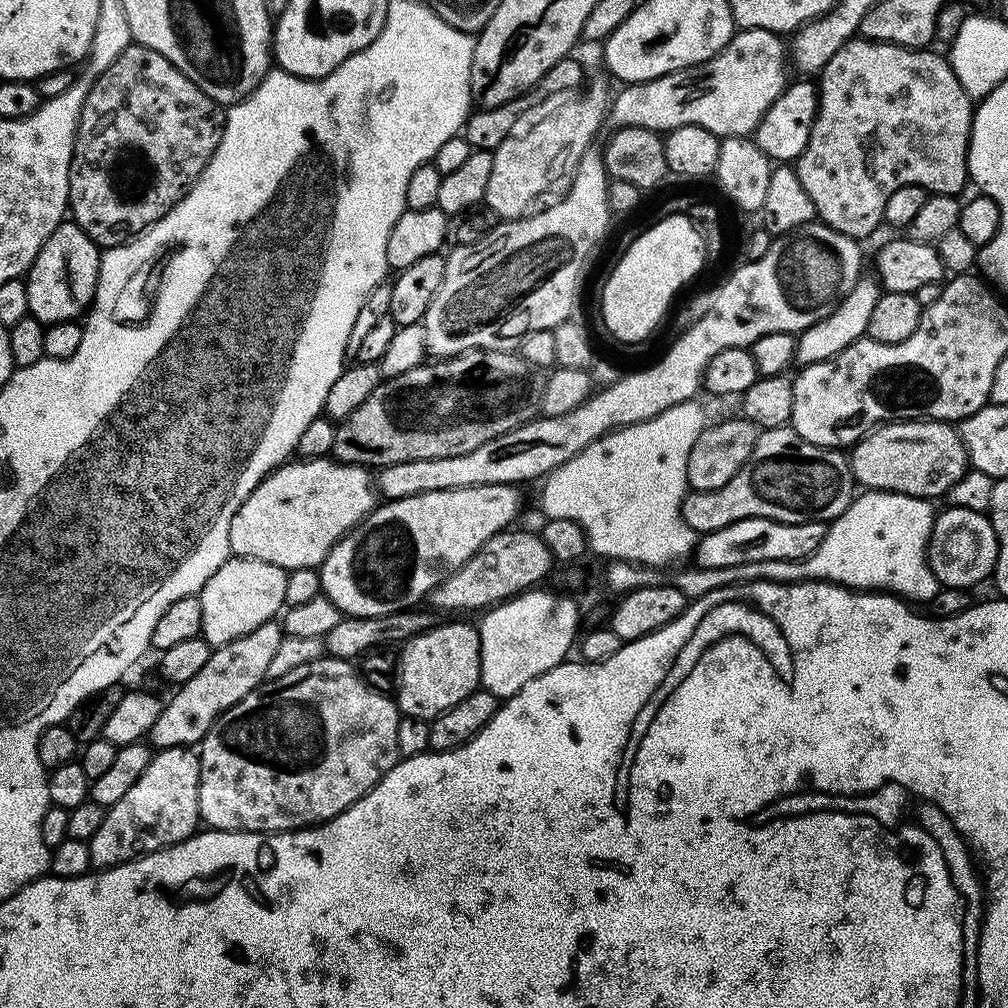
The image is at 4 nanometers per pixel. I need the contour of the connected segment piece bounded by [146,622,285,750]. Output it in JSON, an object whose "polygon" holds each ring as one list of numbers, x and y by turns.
{"polygon":[[269,622,258,626,258,630,250,630,242,638,234,638,230,642,213,647,210,662,202,666,199,674,194,674,190,682,179,685,172,697,164,700,162,714,149,730,146,740,153,749,192,748,199,745,201,738,208,733,210,726,223,712,230,710,250,690,264,683,270,662,277,653,285,638,283,627,279,623]]}

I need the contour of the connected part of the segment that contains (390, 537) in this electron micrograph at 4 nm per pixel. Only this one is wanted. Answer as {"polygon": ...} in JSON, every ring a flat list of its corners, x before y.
{"polygon":[[478,484,474,488,434,490,414,494,410,498,384,500,360,521,330,550,318,571,320,591,330,598,345,617,389,616,417,607,420,599,431,597,432,591,450,574,454,574,491,536,505,531,520,512,519,487,510,484]]}

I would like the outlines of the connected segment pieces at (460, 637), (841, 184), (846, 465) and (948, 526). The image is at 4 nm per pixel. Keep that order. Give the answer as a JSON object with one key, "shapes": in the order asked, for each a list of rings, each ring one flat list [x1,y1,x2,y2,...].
{"shapes":[[[437,623,435,628,420,632,399,649,400,685,394,691,397,708,406,716,431,721,433,716,441,716,450,706,462,702,471,692,481,687,480,683,480,629,473,624]],[[853,38,847,40,842,46,842,50,838,50,838,54,834,54,834,58,830,58,830,62,826,62,826,66,818,73,820,105,814,120,814,130,810,132,810,142,806,146,806,150,802,150,794,167,798,174,798,180,806,189,806,194,810,194,810,198,814,201,817,217,823,223,850,238,864,242,867,241,867,236,874,235,876,227,884,224,886,201,894,195,894,190,902,190,902,186,922,186,930,194,954,197,959,197,960,191,966,186,969,187,968,143,972,137,974,101,962,90,951,63,945,57,943,60,938,53,932,51,922,48,903,48,897,44,887,44,876,40]],[[791,426,766,428,761,431,746,466,742,466,742,470,738,470,738,474,734,474,734,478,718,490,713,492,689,491,684,497,680,514,698,534,722,530,722,526,730,526,746,518,766,518,787,524,801,524,811,520,831,522,837,520,852,505,857,488,858,485,852,478,852,465,849,457,843,451,814,446,803,440]],[[951,506,945,509,932,522,932,533,928,539,928,565,943,587,975,589,975,584,982,583,987,576,989,579,996,570,998,542,992,521,987,515,978,515,974,510]]]}

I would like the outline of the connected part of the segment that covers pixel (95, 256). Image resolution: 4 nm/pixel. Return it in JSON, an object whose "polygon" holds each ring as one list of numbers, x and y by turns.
{"polygon":[[74,222,59,224,26,273,28,311,42,325,79,321,91,309,100,273,101,249]]}

